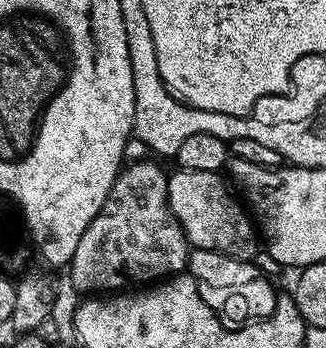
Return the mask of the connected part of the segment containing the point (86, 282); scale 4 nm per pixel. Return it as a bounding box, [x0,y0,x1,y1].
[68,160,192,294]

